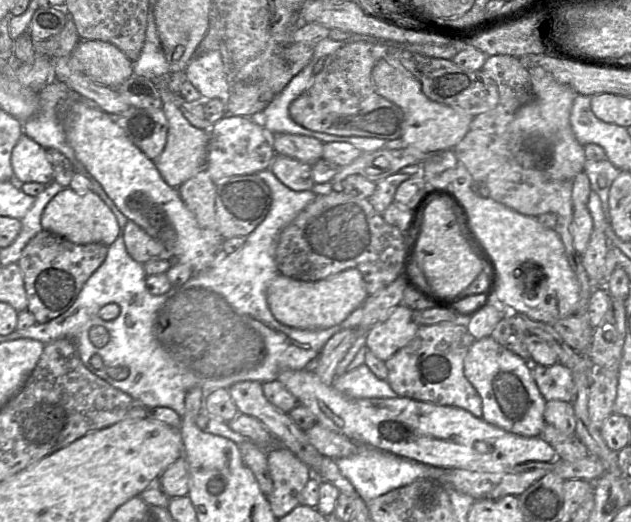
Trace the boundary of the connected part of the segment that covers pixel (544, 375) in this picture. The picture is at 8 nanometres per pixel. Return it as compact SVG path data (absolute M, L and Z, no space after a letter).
M559 363L552 366L537 365L532 376L545 401L572 403L574 382L572 372L567 367Z

